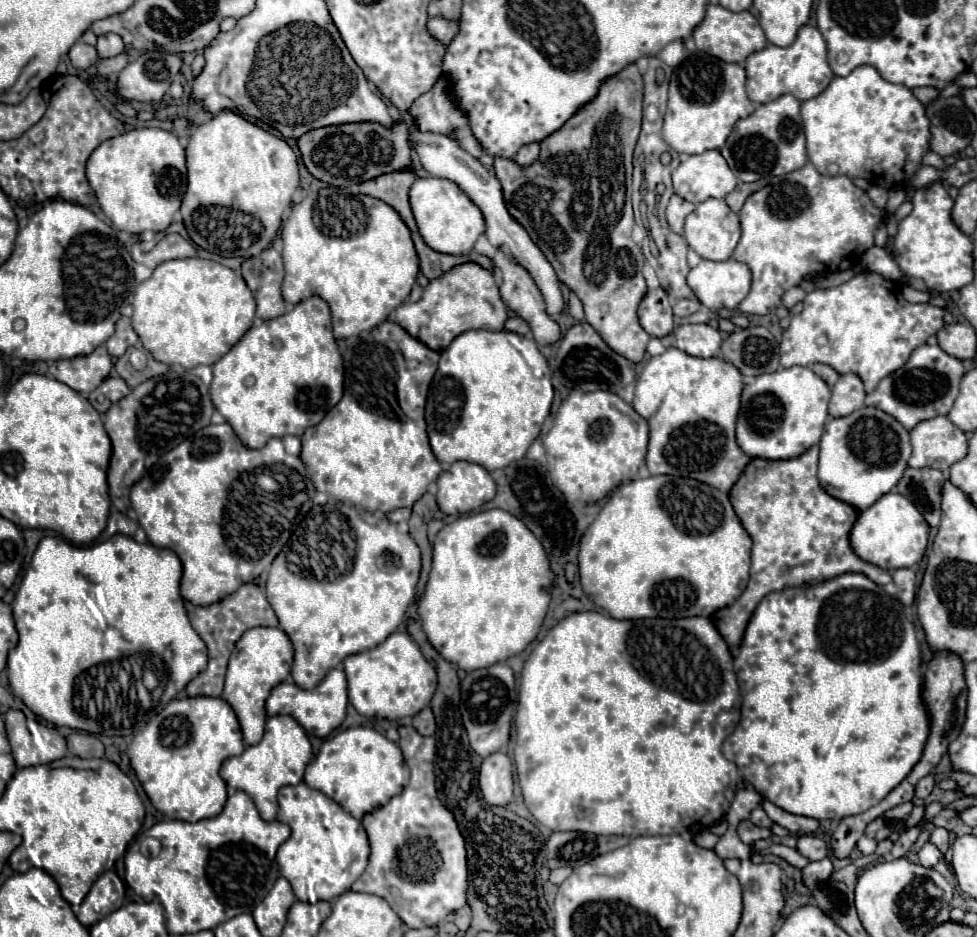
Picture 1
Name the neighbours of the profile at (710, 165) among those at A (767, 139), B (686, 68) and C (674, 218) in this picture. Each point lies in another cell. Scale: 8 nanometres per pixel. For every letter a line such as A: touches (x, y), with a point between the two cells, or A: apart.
A: touches (728, 165)
B: touches (698, 153)
C: touches (685, 199)

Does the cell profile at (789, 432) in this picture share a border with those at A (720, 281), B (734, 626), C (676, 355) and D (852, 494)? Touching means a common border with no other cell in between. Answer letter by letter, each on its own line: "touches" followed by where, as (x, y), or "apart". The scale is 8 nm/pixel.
A: apart
B: touches (785, 458)
C: touches (735, 425)
D: touches (820, 437)

